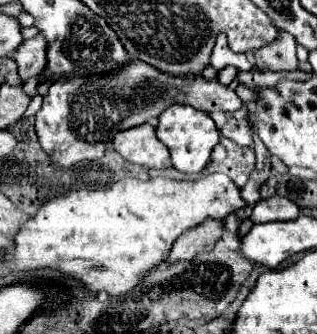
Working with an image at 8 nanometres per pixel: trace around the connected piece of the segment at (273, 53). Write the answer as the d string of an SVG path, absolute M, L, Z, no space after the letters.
M279 31L277 39L269 43L269 47L263 47L261 51L253 51L255 69L259 71L295 71L299 67L299 59L295 55L297 41L291 39L287 31Z

